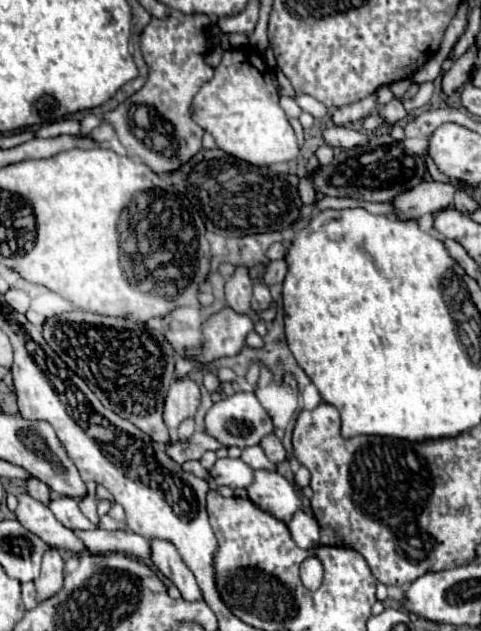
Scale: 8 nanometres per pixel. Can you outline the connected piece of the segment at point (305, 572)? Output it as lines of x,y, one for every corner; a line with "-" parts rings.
311,557
302,562
300,565
300,577
302,577
302,583
308,587
308,589
318,589
323,579
323,566
319,560

